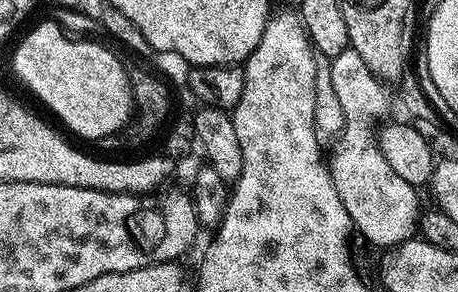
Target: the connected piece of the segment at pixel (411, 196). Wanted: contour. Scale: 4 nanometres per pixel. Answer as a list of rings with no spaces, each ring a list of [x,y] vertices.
[[[363,135],[359,143],[341,146],[333,159],[330,159],[329,166],[330,177],[335,183],[339,199],[359,235],[361,233],[377,247],[391,249],[416,234],[421,214],[418,190],[392,170],[374,138]]]

